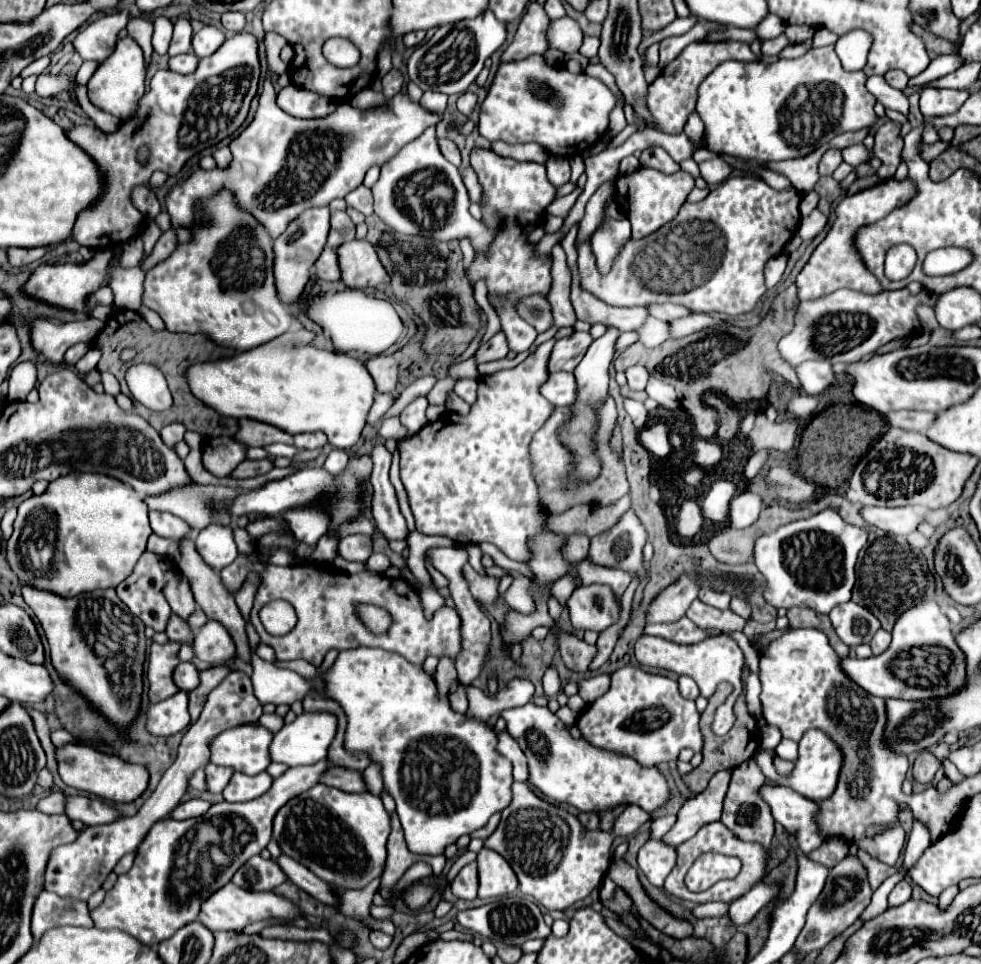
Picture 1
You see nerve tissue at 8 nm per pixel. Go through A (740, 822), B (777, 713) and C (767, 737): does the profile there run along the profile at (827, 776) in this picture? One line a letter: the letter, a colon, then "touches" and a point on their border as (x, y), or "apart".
A: touches (760, 768)
B: touches (835, 747)
C: touches (766, 749)

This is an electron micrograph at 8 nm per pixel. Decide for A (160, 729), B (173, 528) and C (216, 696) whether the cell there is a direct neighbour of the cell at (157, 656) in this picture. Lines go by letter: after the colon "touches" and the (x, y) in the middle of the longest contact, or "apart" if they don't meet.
A: touches (164, 700)
B: apart
C: apart

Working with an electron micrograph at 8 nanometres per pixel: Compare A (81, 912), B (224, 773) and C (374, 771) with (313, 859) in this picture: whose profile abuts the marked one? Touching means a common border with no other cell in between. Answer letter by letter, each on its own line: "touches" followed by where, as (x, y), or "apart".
A: apart
B: apart
C: touches (373, 793)

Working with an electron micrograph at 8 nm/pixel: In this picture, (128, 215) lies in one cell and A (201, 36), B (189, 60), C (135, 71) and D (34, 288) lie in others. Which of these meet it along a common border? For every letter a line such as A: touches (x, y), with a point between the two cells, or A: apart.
A: touches (215, 50)
B: touches (185, 73)
C: touches (135, 107)
D: touches (102, 249)

